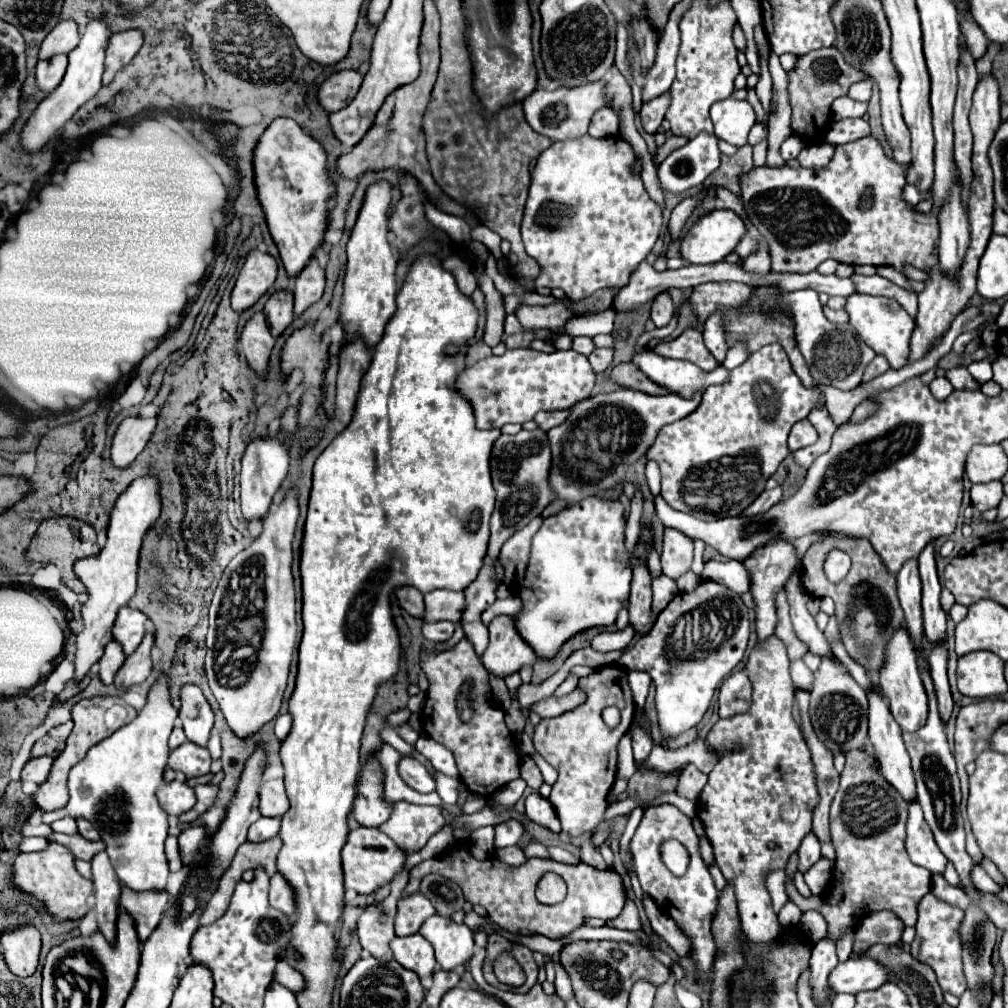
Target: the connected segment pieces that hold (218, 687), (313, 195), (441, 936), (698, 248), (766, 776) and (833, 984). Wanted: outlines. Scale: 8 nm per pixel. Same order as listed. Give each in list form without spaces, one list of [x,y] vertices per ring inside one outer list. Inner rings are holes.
[[[286,494],[278,510],[264,522],[262,534],[226,566],[210,604],[210,628],[206,634],[206,676],[228,726],[238,736],[250,736],[272,720],[286,690],[288,668],[296,638],[296,596],[292,582],[292,538],[298,518],[294,494]],[[252,646],[254,660],[234,660],[234,648]]]
[[[274,118],[254,146],[254,186],[258,202],[264,210],[268,230],[280,250],[280,258],[290,276],[296,276],[314,256],[314,248],[322,244],[328,198],[334,192],[326,168],[324,148],[306,134],[292,118]]]
[[[438,914],[430,916],[420,934],[434,946],[436,960],[440,968],[454,970],[456,966],[466,964],[474,954],[474,934],[466,924],[456,924],[450,918],[442,918]]]
[[[712,210],[692,226],[680,252],[692,264],[716,264],[736,250],[744,234],[746,224],[734,210]]]
[[[772,636],[768,644],[756,646],[746,662],[748,678],[754,686],[752,706],[746,714],[738,714],[728,720],[718,720],[706,736],[706,744],[716,750],[718,764],[708,774],[708,784],[702,790],[702,796],[696,804],[698,816],[706,826],[706,836],[714,848],[714,858],[726,880],[734,882],[738,910],[742,920],[744,936],[750,942],[770,944],[778,938],[782,926],[772,908],[770,892],[766,890],[766,876],[772,870],[786,868],[792,852],[798,850],[806,832],[812,830],[812,808],[818,804],[814,766],[810,760],[810,750],[798,730],[798,724],[792,718],[794,702],[794,684],[790,678],[788,656],[784,644]],[[776,842],[776,850],[770,850],[768,844]]]
[[[860,957],[838,962],[828,976],[828,986],[834,994],[858,994],[862,990],[876,990],[886,980],[884,966],[871,958]]]

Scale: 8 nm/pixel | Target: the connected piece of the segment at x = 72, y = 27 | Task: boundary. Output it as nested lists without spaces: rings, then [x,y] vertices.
[[[62,20],[54,26],[54,30],[44,38],[38,58],[50,60],[58,54],[68,54],[78,44],[78,26],[72,20]]]

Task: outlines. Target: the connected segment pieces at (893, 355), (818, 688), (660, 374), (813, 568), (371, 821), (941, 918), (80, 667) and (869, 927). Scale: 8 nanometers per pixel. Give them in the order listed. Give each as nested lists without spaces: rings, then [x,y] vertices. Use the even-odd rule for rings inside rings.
[[[850,294],[850,296],[846,296],[844,310],[850,316],[850,326],[856,328],[856,332],[862,336],[862,340],[876,354],[886,356],[894,370],[898,370],[898,368],[902,368],[902,364],[906,364],[906,356],[910,352],[908,344],[910,344],[910,334],[914,330],[914,320],[896,300],[882,298],[882,296],[868,296],[868,294]]]
[[[824,656],[820,668],[814,672],[814,684],[810,690],[810,720],[816,736],[826,744],[832,754],[850,752],[854,748],[866,746],[866,692],[858,686],[844,664],[836,658]]]
[[[652,350],[634,352],[632,362],[646,374],[654,384],[678,394],[682,398],[694,398],[694,394],[710,384],[724,384],[730,378],[730,370],[718,366],[712,372],[704,372],[688,360],[672,360],[658,356]]]
[[[822,530],[820,540],[816,540],[808,552],[802,556],[802,584],[806,592],[812,596],[830,596],[836,604],[836,616],[840,622],[842,632],[842,644],[846,646],[848,654],[862,664],[874,678],[878,678],[878,664],[882,664],[882,652],[886,646],[886,640],[890,640],[890,632],[898,628],[898,624],[904,622],[904,612],[898,604],[896,596],[896,578],[890,574],[882,562],[882,558],[876,554],[872,544],[866,538],[834,538],[832,532]],[[830,548],[840,548],[848,552],[852,558],[852,568],[848,576],[840,584],[830,584],[824,576],[822,562],[826,558],[826,552]]]
[[[370,758],[360,772],[358,800],[354,804],[354,818],[362,826],[380,826],[388,820],[392,806],[382,798],[384,770],[378,764],[378,758]]]
[[[928,892],[918,904],[916,938],[914,938],[912,950],[910,950],[910,954],[916,960],[934,968],[940,988],[944,992],[952,992],[954,996],[962,996],[962,990],[966,990],[966,976],[964,976],[964,968],[962,968],[962,938],[960,938],[962,916],[964,916],[964,912],[960,908],[944,904]]]
[[[146,474],[132,480],[130,486],[116,500],[116,506],[110,516],[108,540],[104,548],[94,556],[78,558],[74,562],[74,572],[82,580],[88,592],[88,600],[82,608],[84,628],[76,638],[76,664],[74,664],[76,680],[80,680],[90,670],[90,666],[102,658],[104,646],[112,640],[112,626],[118,610],[126,606],[136,594],[138,556],[140,556],[142,540],[150,530],[150,526],[158,520],[160,510],[162,510],[162,498],[160,498],[158,476]]]
[[[878,910],[866,914],[856,928],[854,952],[864,952],[872,944],[900,944],[902,942],[904,924],[902,920],[890,910]]]

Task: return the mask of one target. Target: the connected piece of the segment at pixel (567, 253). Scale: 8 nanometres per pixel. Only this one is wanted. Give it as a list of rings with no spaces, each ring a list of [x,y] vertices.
[[[590,134],[578,138],[578,140],[566,140],[566,142],[554,142],[550,148],[546,148],[538,160],[536,160],[536,168],[532,172],[532,184],[530,184],[530,192],[528,192],[528,202],[524,208],[524,220],[522,220],[522,240],[526,246],[526,252],[538,260],[538,264],[542,266],[542,272],[538,278],[534,278],[534,288],[562,288],[566,292],[566,296],[574,302],[590,296],[592,292],[600,290],[600,288],[608,288],[608,286],[616,286],[622,288],[628,282],[630,272],[648,256],[648,252],[654,248],[658,234],[662,230],[662,210],[658,208],[658,204],[648,196],[640,174],[634,172],[634,164],[636,164],[636,154],[632,150],[632,146],[622,140],[620,136],[608,136],[608,138],[592,138]]]

